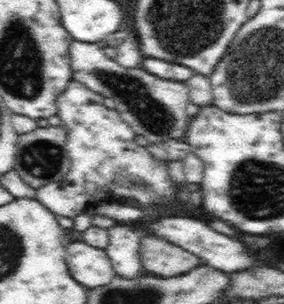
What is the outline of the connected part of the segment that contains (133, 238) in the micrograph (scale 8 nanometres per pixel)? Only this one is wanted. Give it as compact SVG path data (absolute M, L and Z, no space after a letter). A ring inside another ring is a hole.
M121 223L107 229L111 243L106 247L116 275L127 278L139 277L146 273L139 259L139 241L141 233L129 229L131 224ZM127 225L127 227L125 227Z

